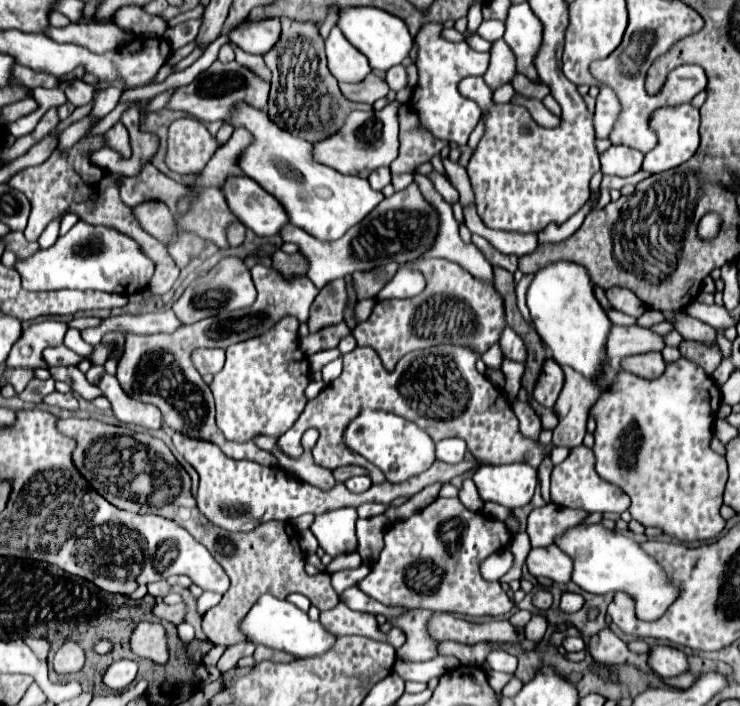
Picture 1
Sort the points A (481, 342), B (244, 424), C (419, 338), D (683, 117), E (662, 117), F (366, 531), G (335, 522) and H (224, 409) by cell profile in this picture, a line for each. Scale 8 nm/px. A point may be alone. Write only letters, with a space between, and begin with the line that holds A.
A C
B H
D E
F
G

